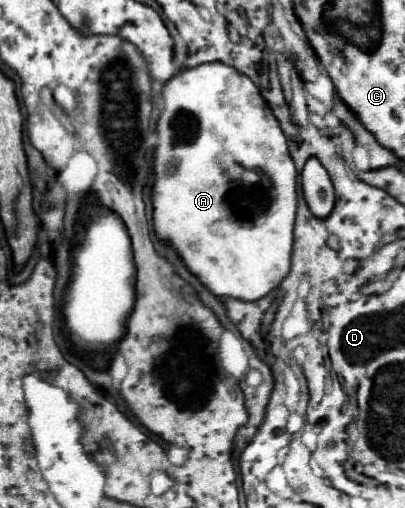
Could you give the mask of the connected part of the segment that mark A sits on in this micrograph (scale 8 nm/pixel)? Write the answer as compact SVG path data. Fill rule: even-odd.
M213 62L213 64L201 64L195 68L187 68L183 72L179 72L177 76L173 76L165 88L163 88L163 102L165 108L161 112L159 124L157 124L157 148L155 148L155 172L157 172L157 182L153 186L153 220L155 220L155 232L159 238L165 238L173 244L173 248L181 254L183 262L187 264L187 268L215 294L221 298L239 298L239 300L259 300L263 296L267 296L273 288L277 288L281 284L281 280L289 274L291 268L291 252L293 252L293 224L295 224L295 212L297 212L297 172L295 172L295 164L289 156L287 150L287 140L285 134L279 128L277 118L271 114L269 104L265 102L265 98L261 96L259 88L251 82L251 78L247 78L245 74L237 72L235 68L221 64L221 62ZM231 154L243 168L255 170L259 172L259 180L255 180L251 186L243 184L243 182L233 182L227 178L227 174L223 172L221 166L221 156Z

